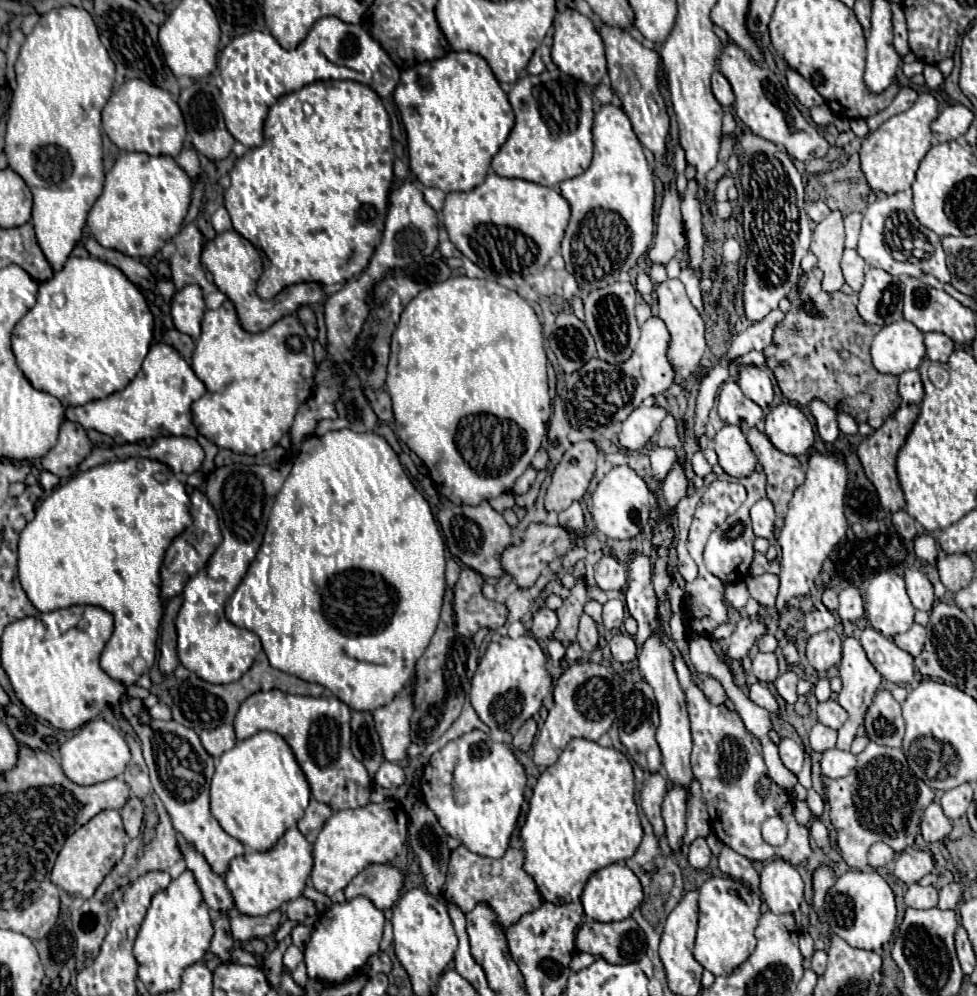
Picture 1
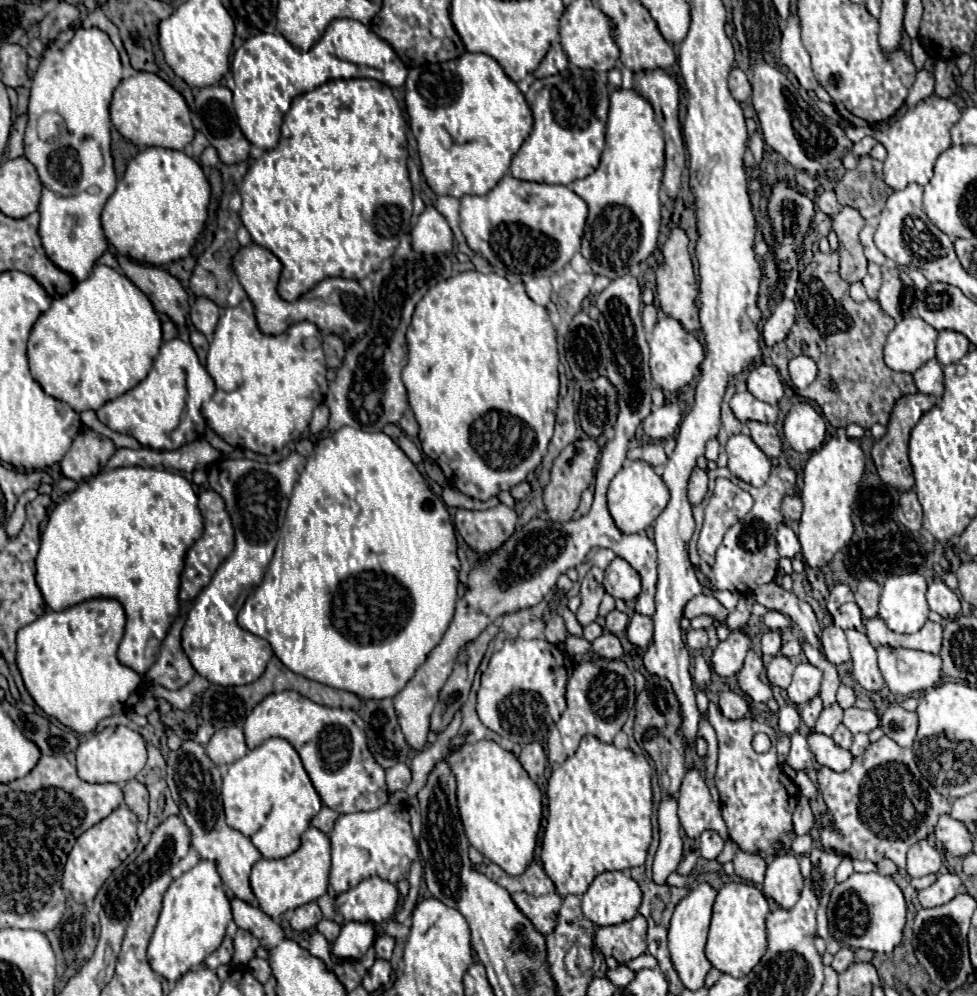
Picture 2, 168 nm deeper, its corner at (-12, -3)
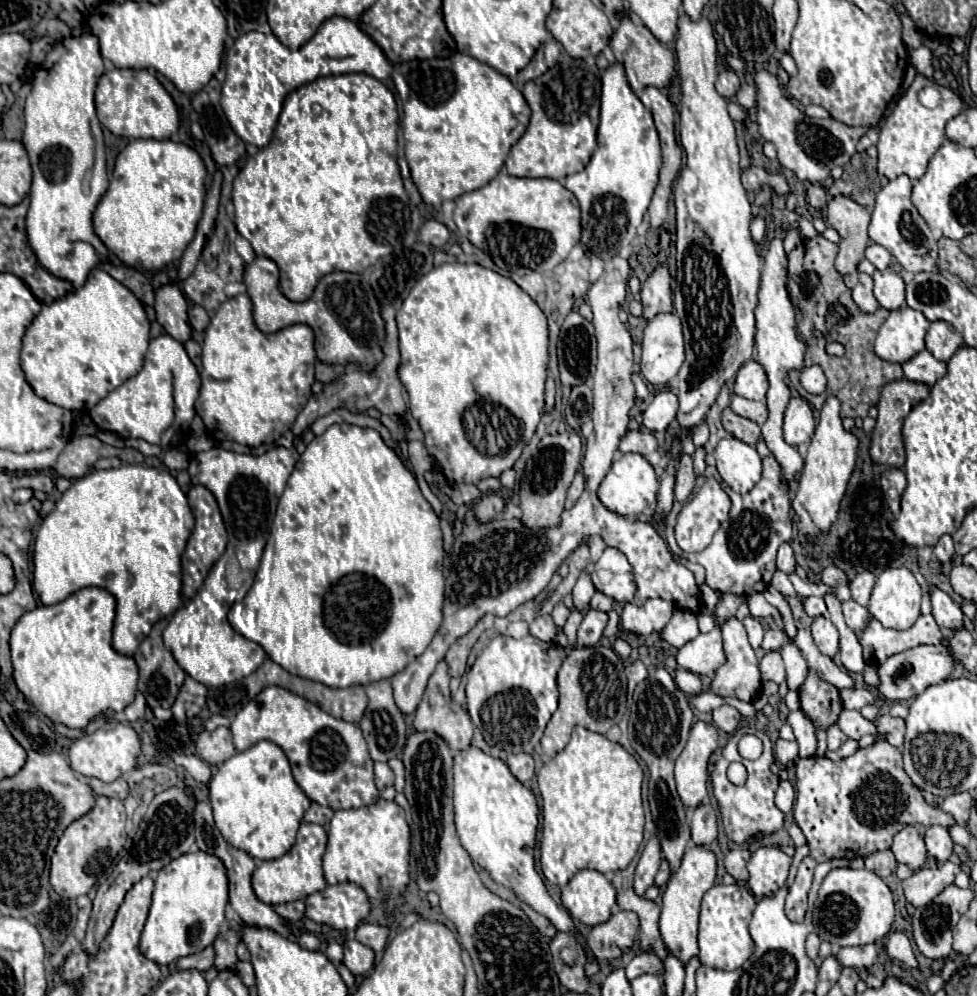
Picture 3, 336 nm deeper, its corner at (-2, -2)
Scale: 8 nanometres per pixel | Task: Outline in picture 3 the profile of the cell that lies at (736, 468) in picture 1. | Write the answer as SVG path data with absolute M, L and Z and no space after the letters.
M736 437L722 439L714 449L714 457L722 481L738 493L750 491L762 475L762 459L758 451Z

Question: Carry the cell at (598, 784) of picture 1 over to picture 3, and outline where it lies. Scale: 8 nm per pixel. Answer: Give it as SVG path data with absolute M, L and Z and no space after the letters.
M584 727L572 731L570 743L556 753L538 771L538 787L542 795L542 843L540 843L540 867L544 877L552 885L564 887L580 869L594 869L600 873L626 869L642 843L644 809L640 799L644 773L638 761L620 745L608 741L600 733L592 733Z

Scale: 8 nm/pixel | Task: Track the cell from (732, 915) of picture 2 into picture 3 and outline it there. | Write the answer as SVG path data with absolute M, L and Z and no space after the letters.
M714 885L704 893L700 909L700 931L698 931L698 945L700 945L698 957L702 965L724 971L742 967L742 963L754 951L754 941L748 933L748 923L752 919L754 907L756 907L754 895L742 885Z

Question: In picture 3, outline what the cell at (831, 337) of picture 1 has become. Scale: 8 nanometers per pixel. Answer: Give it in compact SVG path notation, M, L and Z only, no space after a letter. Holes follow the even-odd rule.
M822 235L814 239L804 239L802 245L794 247L788 255L788 291L792 303L800 313L804 313L804 321L798 325L798 335L806 343L806 367L820 365L826 375L826 391L820 395L812 395L800 385L800 373L790 371L790 381L798 389L798 393L816 409L820 409L828 395L836 395L842 401L842 417L866 417L870 405L878 403L882 387L892 379L900 379L902 371L898 365L886 363L878 359L874 353L874 339L884 323L888 311L878 309L876 313L862 313L858 305L852 301L850 289L844 285L842 275L834 269L834 259L838 253L838 245L830 243ZM842 341L846 347L846 355L832 357L826 353L826 343Z

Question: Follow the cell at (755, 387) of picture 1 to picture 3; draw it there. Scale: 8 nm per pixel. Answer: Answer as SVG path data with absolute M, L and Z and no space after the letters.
M754 359L746 361L736 373L734 393L740 395L740 397L746 397L746 399L764 401L766 399L766 391L768 391L766 371Z

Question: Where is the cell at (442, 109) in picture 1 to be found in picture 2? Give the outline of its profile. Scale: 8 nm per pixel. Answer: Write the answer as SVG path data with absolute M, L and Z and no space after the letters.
M464 52L450 62L412 68L406 78L406 110L410 114L410 130L418 142L422 176L436 194L454 198L492 190L506 174L512 156L532 130L532 112L524 94L488 54Z

